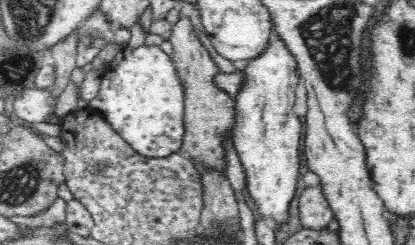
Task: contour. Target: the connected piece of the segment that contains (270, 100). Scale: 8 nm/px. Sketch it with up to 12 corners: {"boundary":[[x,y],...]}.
{"boundary":[[273,32],[240,63],[232,140],[261,218],[287,222],[303,124]]}

